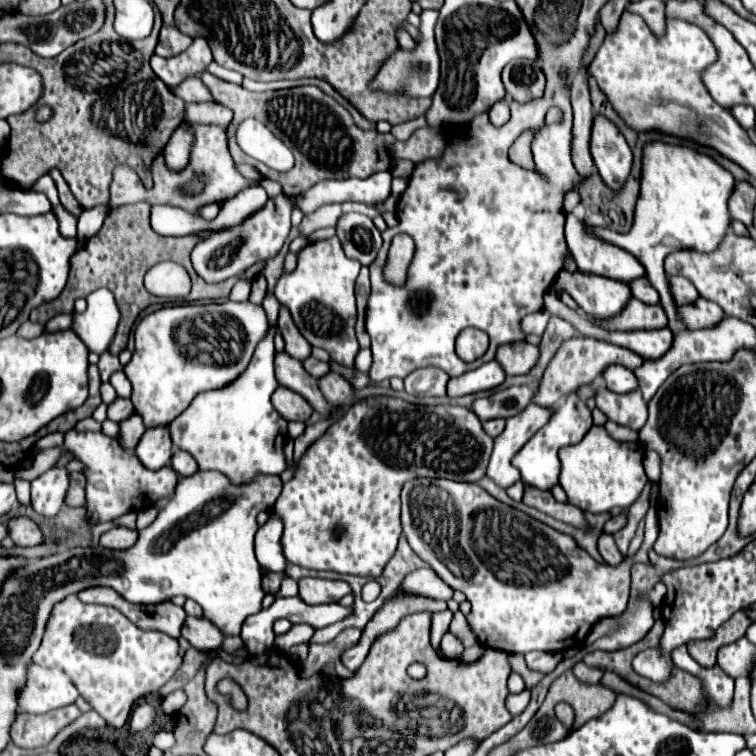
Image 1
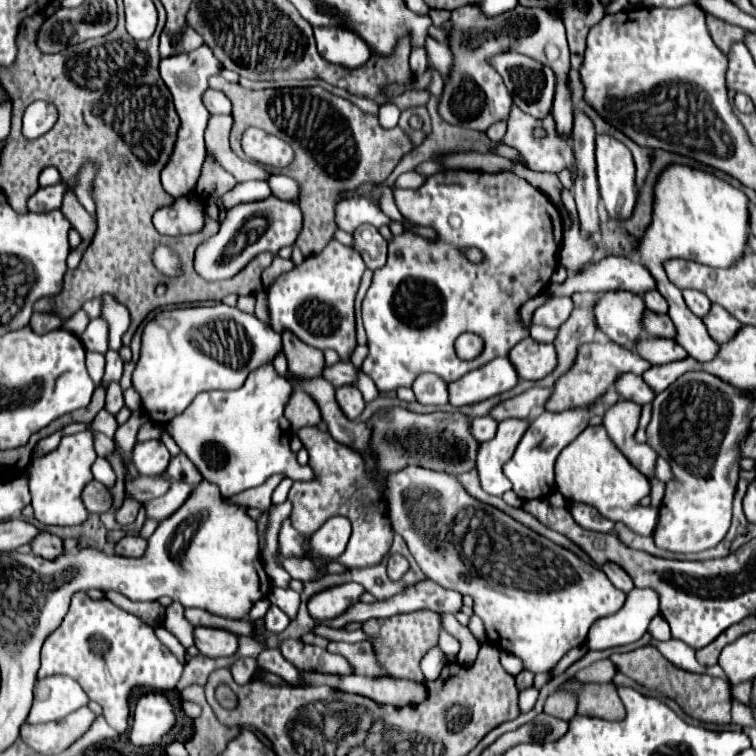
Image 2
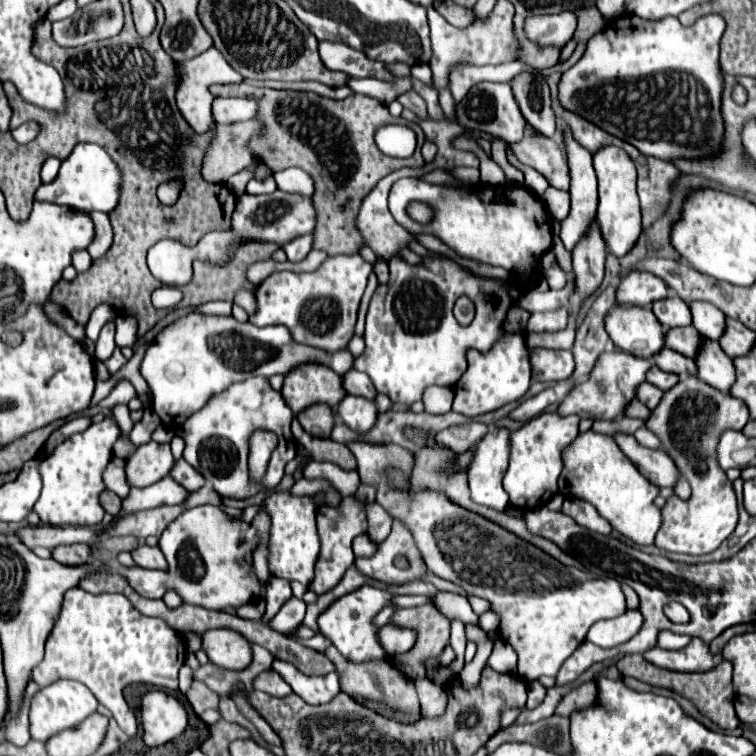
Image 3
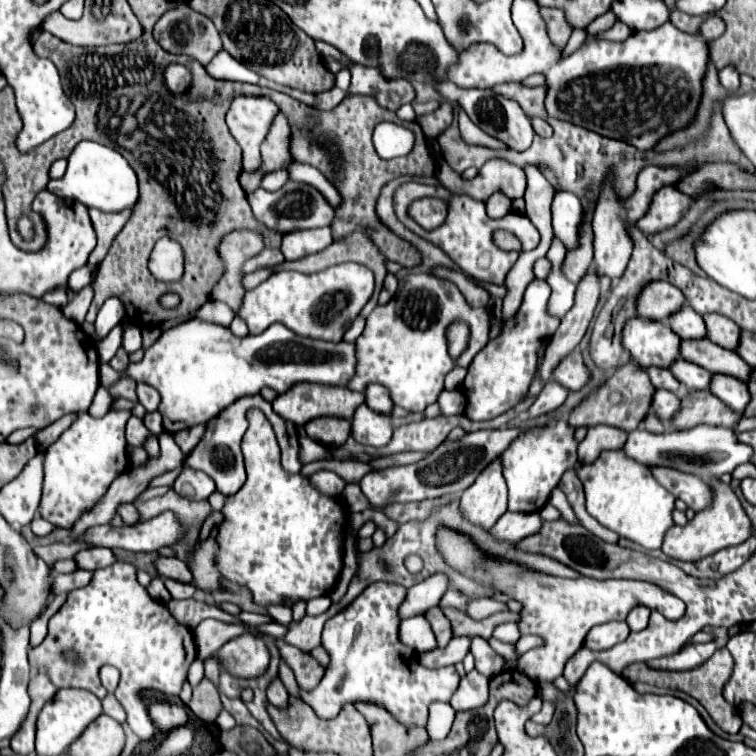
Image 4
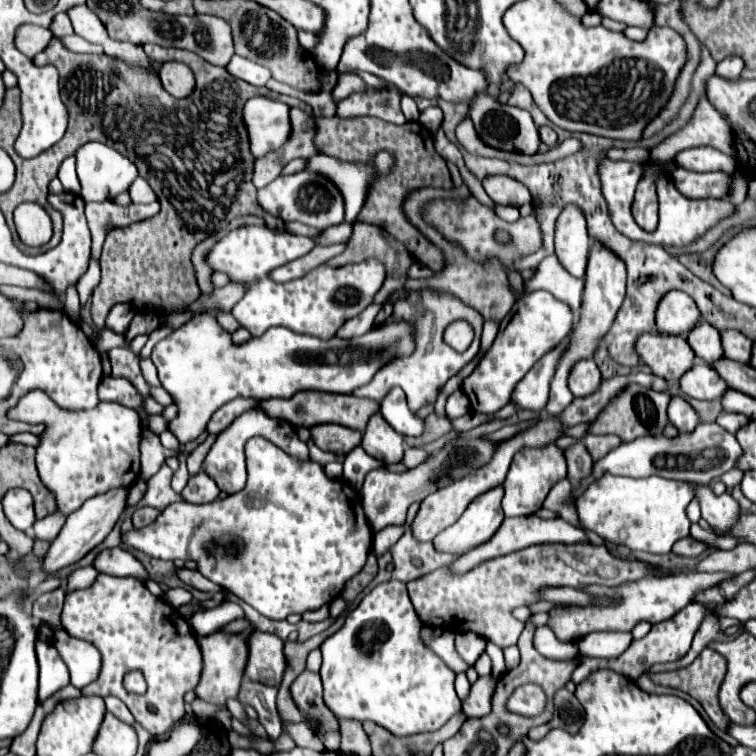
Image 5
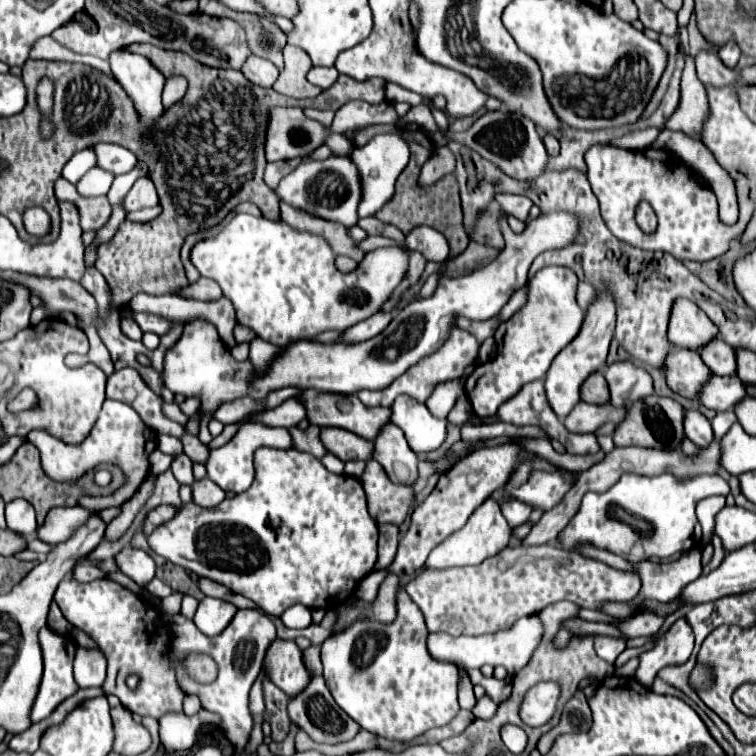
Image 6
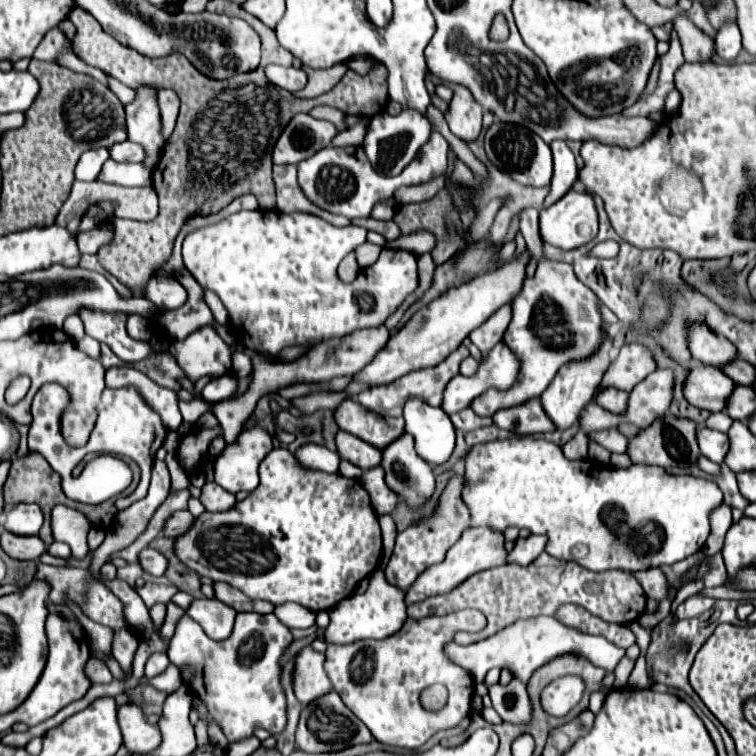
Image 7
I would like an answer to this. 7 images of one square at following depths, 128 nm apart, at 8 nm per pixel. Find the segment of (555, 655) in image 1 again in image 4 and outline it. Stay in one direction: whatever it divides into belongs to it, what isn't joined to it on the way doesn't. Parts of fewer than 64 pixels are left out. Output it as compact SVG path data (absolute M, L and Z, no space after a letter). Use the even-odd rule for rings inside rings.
M490 598L472 600L472 602L466 606L466 614L468 614L472 620L482 620L482 618L486 618L486 616L506 610L508 610L506 603L496 602L496 600L490 600ZM472 636L472 654L476 658L476 670L488 678L508 668L508 662L498 652L494 652L482 636ZM522 636L516 644L514 644L514 652L520 656L520 654L524 654L524 652L528 652L530 648L536 648L536 646L540 646L542 644L542 640L538 638L538 636Z

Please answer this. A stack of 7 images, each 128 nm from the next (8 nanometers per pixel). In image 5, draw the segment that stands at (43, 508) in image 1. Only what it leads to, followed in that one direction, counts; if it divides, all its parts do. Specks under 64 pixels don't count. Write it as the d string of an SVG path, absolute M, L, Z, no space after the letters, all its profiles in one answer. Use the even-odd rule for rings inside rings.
M32 390L8 416L22 422L46 422L40 446L36 448L36 468L42 474L42 484L56 498L56 510L64 516L76 512L88 498L104 494L108 488L132 486L140 474L138 446L142 422L132 408L116 402L100 402L92 410L70 412L56 408L44 392Z

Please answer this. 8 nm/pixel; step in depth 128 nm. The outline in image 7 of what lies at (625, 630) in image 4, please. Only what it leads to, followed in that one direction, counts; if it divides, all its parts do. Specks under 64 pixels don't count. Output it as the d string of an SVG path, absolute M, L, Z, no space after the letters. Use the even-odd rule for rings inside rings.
M534 616L530 620L516 620L514 624L502 628L500 632L496 632L490 638L484 638L480 642L468 644L468 646L460 646L460 644L446 644L444 646L446 656L462 666L476 684L484 682L484 676L490 668L508 668L512 672L512 676L528 682L528 678L532 676L532 672L536 668L540 668L540 664L546 664L548 660L564 654L564 652L576 652L576 654L584 654L592 664L598 664L600 668L606 668L608 672L612 672L618 664L618 660L626 654L624 648L618 648L616 644L608 642L602 636L588 636L582 634L574 628L568 628L560 622L556 622L550 616Z

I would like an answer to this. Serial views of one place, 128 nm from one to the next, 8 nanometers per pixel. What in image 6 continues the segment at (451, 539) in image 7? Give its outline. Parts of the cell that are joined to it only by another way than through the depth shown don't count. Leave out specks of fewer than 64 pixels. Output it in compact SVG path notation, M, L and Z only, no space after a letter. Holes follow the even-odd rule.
M506 442L500 446L492 446L492 448L480 448L474 450L468 458L464 458L462 462L458 462L450 472L446 472L436 488L430 492L430 496L412 512L412 520L410 520L410 530L408 534L400 540L398 546L398 554L394 558L394 562L390 564L390 568L386 570L378 570L378 572L370 572L360 586L356 588L356 596L364 602L374 600L378 594L378 588L384 580L384 576L388 572L394 572L396 576L404 576L404 574L412 574L416 572L428 558L430 550L436 548L436 544L440 544L440 540L448 538L452 532L460 530L468 516L488 498L492 496L492 492L496 492L500 486L504 486L504 482L508 480L518 454L522 452L522 446L518 442Z

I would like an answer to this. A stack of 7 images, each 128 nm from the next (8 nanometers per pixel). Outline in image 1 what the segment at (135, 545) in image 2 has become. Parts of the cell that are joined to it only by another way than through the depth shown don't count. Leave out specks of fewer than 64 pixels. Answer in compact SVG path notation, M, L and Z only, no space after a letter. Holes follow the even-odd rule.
M112 528L108 532L104 532L100 536L100 544L104 548L110 548L110 550L124 550L128 548L132 542L136 542L136 536L138 532L136 530L128 530L128 528Z

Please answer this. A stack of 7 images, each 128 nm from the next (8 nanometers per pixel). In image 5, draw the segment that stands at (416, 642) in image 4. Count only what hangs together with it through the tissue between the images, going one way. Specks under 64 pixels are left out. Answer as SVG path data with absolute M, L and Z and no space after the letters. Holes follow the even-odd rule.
M426 624L422 626L420 640L424 642L424 646L428 650L432 650L436 656L440 656L454 672L468 670L468 666L456 656L456 650L454 650L454 634L448 632L448 630L444 630L442 636L434 636L432 632L434 632L434 628L428 628Z

